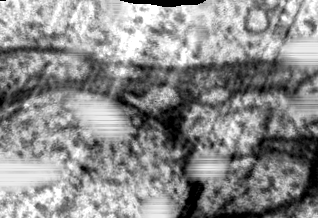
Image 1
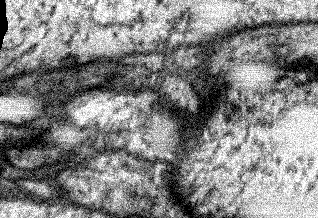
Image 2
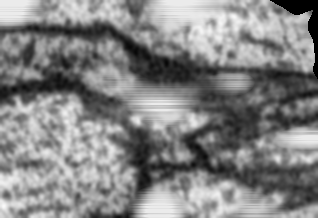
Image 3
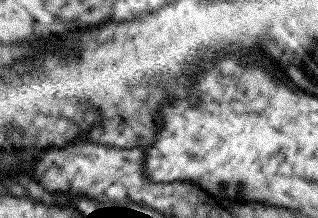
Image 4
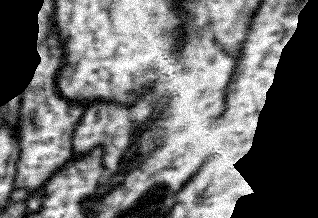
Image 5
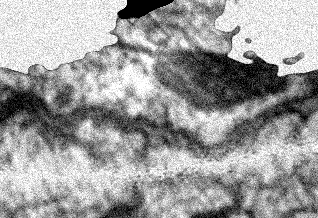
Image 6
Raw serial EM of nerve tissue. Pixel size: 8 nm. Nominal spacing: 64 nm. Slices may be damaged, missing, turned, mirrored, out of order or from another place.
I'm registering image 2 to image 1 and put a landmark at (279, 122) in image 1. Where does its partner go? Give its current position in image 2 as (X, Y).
(53, 130)

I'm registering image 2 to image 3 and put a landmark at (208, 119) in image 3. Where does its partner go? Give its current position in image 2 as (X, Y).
(122, 109)

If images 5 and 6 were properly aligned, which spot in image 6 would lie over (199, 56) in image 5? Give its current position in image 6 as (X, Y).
(35, 71)

